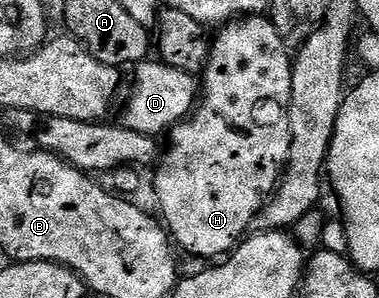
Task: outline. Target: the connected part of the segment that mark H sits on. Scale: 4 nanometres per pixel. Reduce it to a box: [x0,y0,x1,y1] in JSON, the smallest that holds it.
[154,16,294,260]

